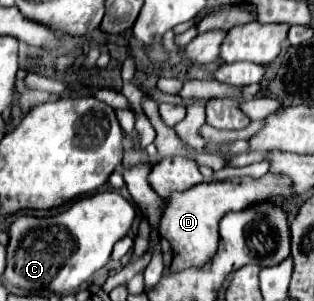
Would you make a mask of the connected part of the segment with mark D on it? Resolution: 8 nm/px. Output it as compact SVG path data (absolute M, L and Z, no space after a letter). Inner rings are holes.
M266 174L260 180L232 178L224 182L200 182L186 192L174 192L160 218L160 248L164 260L164 276L176 274L188 268L204 268L218 246L218 222L230 210L242 210L260 200L272 200L274 196L292 196L288 178Z

